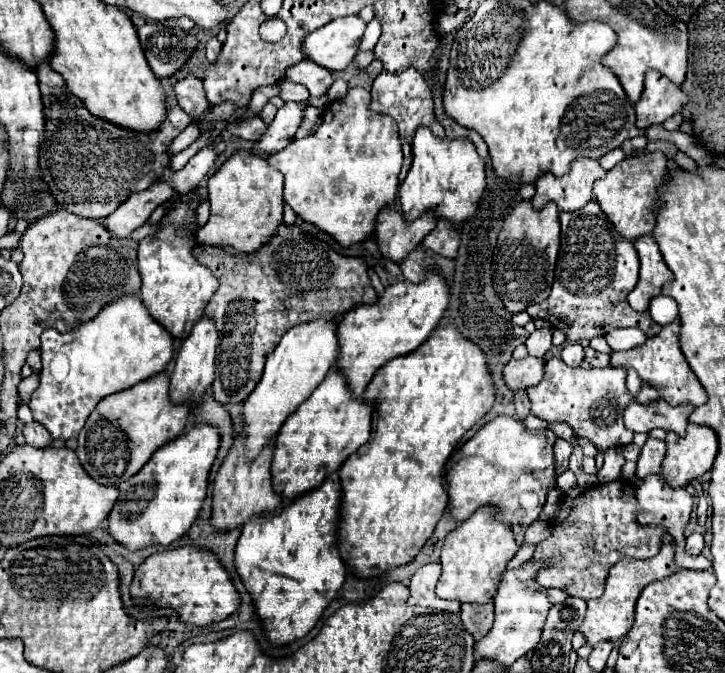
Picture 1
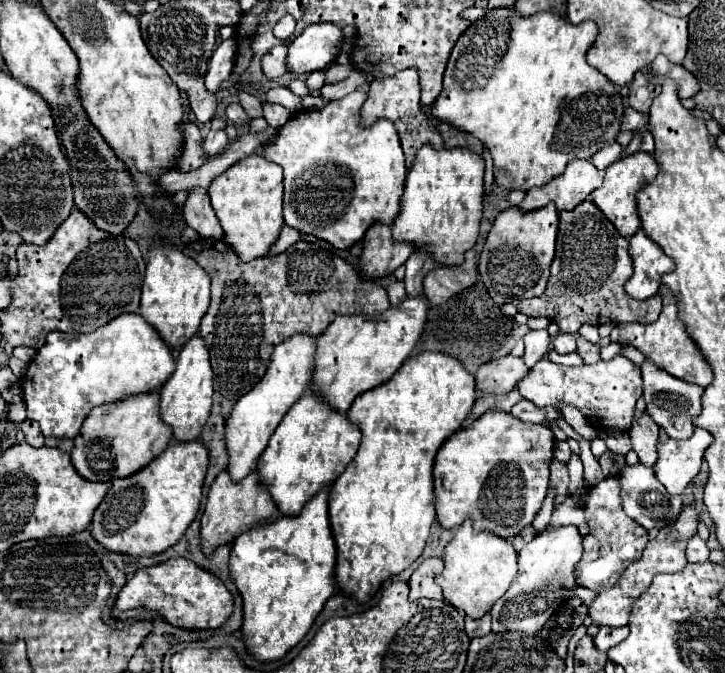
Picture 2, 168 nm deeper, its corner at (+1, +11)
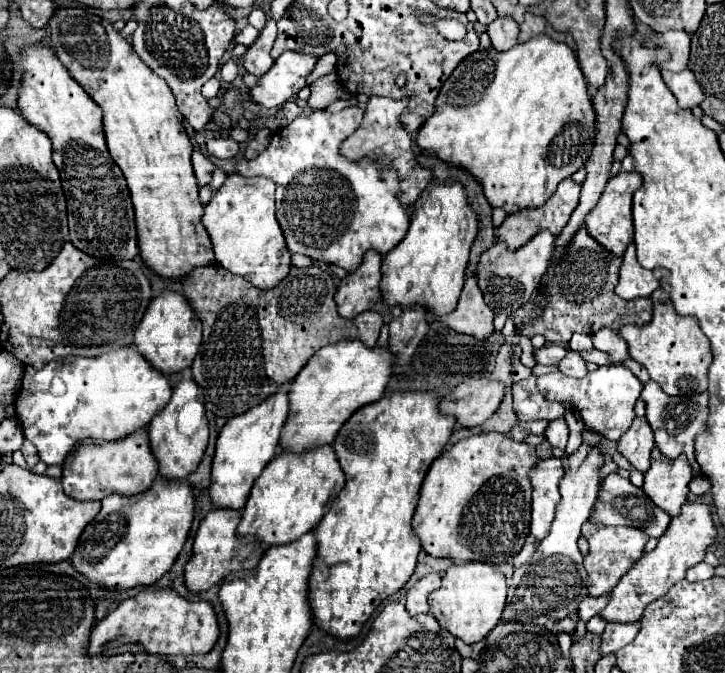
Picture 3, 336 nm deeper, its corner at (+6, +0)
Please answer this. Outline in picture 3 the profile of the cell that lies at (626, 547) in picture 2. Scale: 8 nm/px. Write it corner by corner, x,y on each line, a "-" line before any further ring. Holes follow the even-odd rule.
587,521
583,525
581,533
589,541
589,555
585,557
585,569
589,573
589,595
599,597
607,591
611,591
619,579
633,567
635,561
641,559
643,547
649,541
649,535
645,531
635,527
601,527
597,523

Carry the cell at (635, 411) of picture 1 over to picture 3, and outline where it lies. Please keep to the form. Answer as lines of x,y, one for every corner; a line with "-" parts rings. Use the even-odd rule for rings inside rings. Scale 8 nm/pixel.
649,381
643,387
641,399
647,403
647,421
655,433
655,443
661,449
661,453
665,457
679,457
681,453
687,455
691,467
693,467
693,477
703,477
701,467
695,463
695,455
693,455
693,437
697,433
703,433
707,429
707,415
709,415
709,393
697,393
691,397
669,397
661,391
661,387
657,387
657,383

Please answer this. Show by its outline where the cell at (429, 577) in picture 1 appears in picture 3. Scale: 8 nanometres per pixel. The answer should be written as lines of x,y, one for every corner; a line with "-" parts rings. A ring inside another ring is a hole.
431,573
425,575
423,579
419,579
409,591
407,591
407,611
411,615
419,615
419,613
429,613
429,605
427,605
427,595
435,589
441,587
441,575

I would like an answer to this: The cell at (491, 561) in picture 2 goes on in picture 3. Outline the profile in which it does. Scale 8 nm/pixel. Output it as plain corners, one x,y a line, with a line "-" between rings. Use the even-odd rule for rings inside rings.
461,563
447,569
443,585
429,595
429,607
439,627
453,637
473,645
489,635
489,631
501,621
507,599
507,579
493,565
487,563

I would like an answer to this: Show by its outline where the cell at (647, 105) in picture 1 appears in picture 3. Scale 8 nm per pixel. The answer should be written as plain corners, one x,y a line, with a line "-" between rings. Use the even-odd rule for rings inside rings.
685,69
681,73
663,71
663,79
665,79
667,87
675,93
679,107
683,107
683,109
691,109
705,99
705,93
701,91
699,81
695,79
693,71
689,71
689,69

